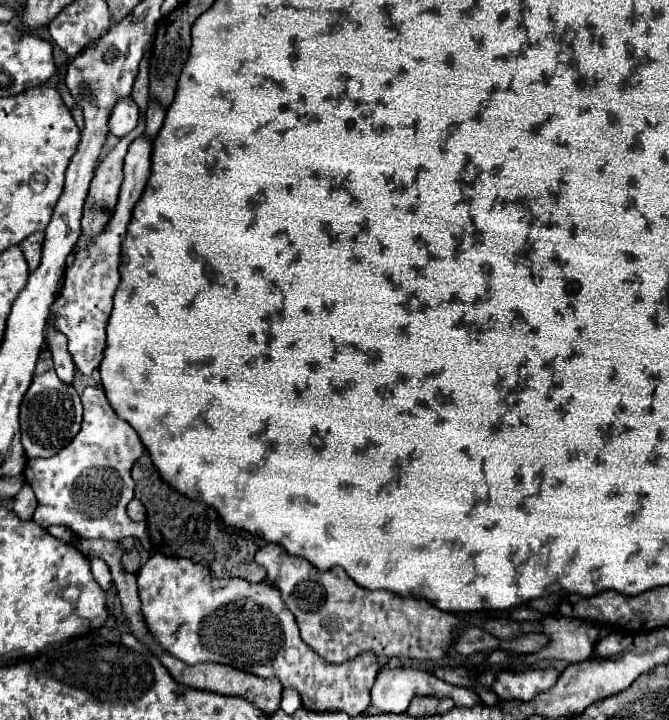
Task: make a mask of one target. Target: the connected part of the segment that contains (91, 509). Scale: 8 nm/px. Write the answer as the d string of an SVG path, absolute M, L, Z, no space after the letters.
M86 387L82 393L82 407L82 429L72 443L56 453L56 457L30 459L26 465L24 477L38 499L32 521L44 529L50 525L64 525L86 539L102 537L120 541L124 537L137 537L145 549L150 550L152 543L146 521L132 521L126 515L126 505L134 499L130 471L144 453L144 445L138 433L116 415L102 389Z

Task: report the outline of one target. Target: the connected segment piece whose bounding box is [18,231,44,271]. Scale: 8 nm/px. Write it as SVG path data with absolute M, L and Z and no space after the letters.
M38 231L38 233L28 235L28 237L18 245L18 247L22 249L26 261L28 261L30 271L34 271L34 269L40 265L40 257L42 257L42 243L44 243L44 233Z

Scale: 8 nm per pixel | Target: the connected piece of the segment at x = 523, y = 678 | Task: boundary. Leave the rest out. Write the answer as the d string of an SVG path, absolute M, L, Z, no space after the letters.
M554 667L548 669L526 669L520 673L500 673L496 677L496 681L492 683L492 691L500 697L500 699L520 699L520 701L528 701L532 697L536 697L538 693L548 691L556 679L558 679L560 671Z

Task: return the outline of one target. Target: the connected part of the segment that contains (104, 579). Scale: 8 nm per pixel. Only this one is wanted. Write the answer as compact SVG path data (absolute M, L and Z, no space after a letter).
M90 559L90 565L92 565L92 573L94 573L96 583L102 587L102 591L108 591L110 589L108 565L104 565L104 561L100 561L100 559Z

